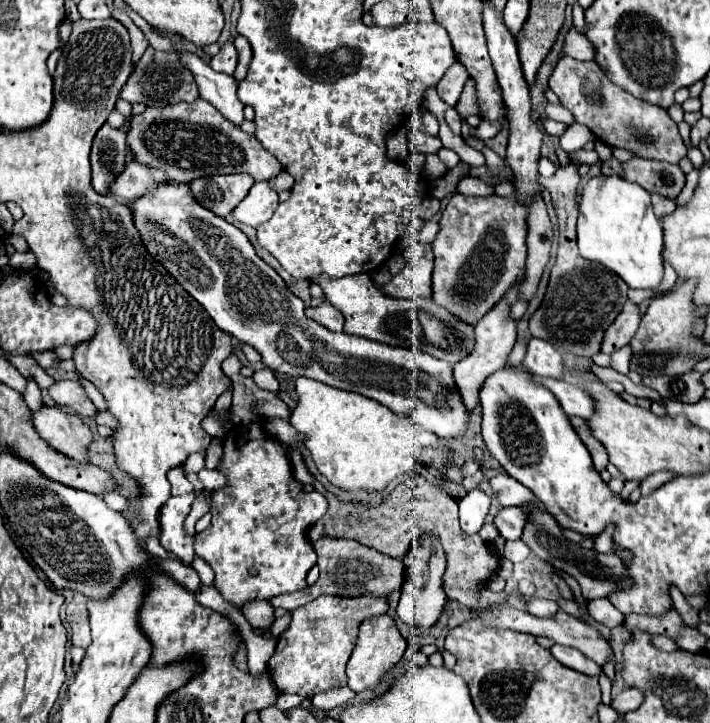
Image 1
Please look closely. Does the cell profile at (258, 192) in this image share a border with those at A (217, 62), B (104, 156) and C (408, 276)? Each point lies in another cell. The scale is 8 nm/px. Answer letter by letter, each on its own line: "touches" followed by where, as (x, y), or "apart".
A: apart
B: apart
C: apart

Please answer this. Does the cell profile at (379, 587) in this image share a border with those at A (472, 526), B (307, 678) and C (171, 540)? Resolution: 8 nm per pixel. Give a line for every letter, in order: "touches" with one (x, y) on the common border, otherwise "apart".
A: apart
B: touches (339, 596)
C: apart

